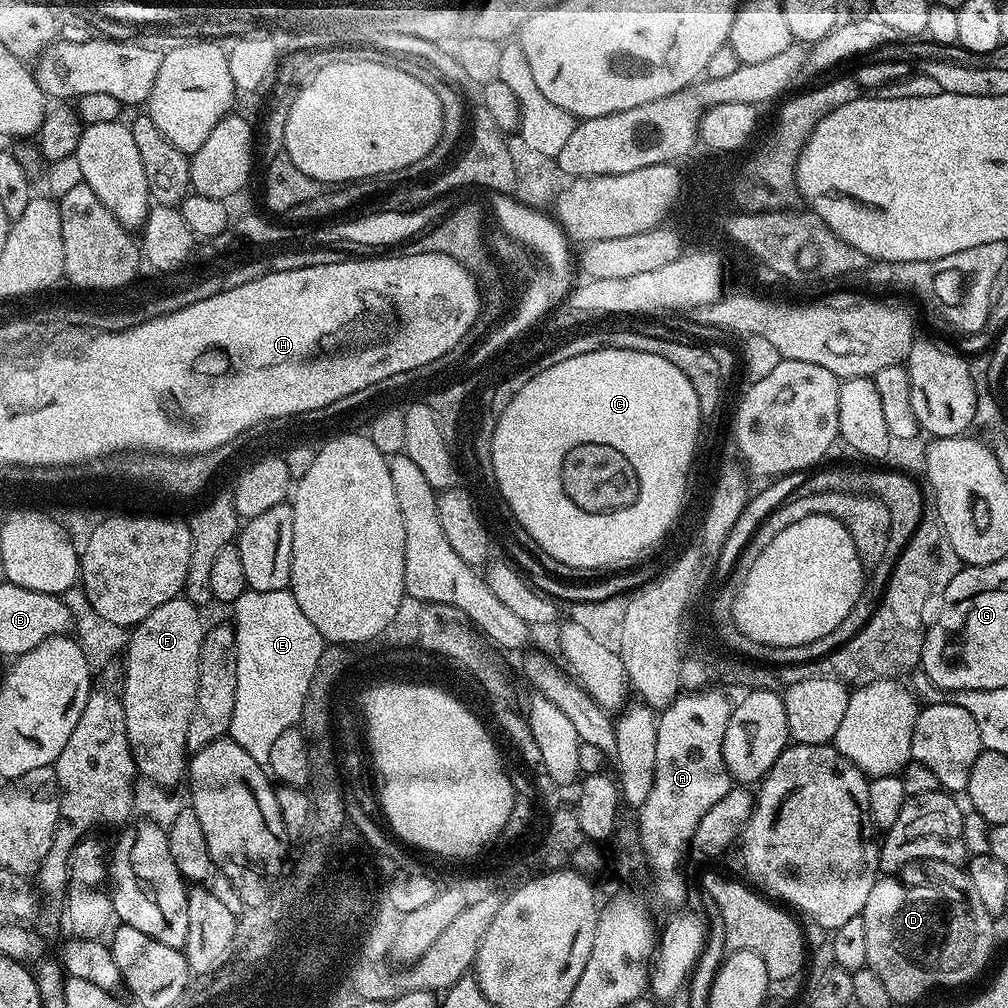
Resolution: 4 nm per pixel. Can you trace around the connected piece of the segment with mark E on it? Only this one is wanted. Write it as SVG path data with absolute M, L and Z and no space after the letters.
M249 590L236 599L234 611L238 694L228 736L250 758L267 765L274 742L305 719L304 703L326 641L288 590Z

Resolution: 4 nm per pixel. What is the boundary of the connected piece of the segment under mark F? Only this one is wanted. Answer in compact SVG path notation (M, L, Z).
M186 598L162 602L158 610L151 612L142 623L131 629L126 651L122 660L124 666L124 717L126 734L132 757L141 777L153 785L175 789L175 784L185 779L186 765L190 753L186 746L186 730L190 730L192 714L196 711L196 691L200 683L200 655L206 631L206 623L200 617L201 609Z

